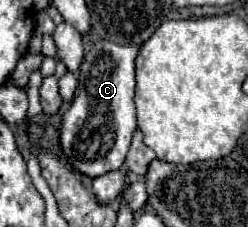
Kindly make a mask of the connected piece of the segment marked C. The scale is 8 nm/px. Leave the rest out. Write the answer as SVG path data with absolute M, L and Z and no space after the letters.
M97 40L85 54L79 90L59 124L59 146L65 160L89 178L119 170L131 146L135 124L135 58L139 46L121 46Z

